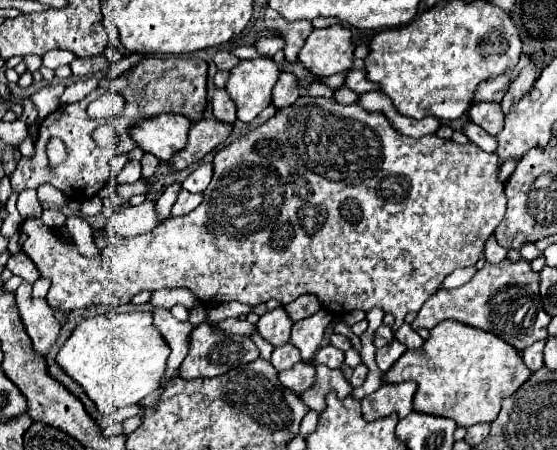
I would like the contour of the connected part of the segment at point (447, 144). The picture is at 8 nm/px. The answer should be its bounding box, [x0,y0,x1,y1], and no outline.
[20,97,506,333]

